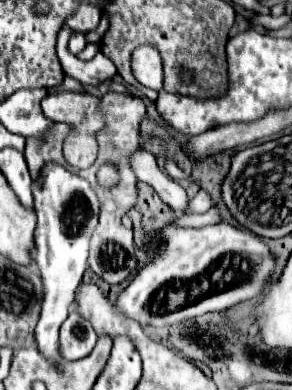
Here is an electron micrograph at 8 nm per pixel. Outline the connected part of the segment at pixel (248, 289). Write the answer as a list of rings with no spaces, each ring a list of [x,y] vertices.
[[[214,224],[204,228],[174,228],[168,226],[162,232],[162,242],[158,244],[156,256],[136,274],[130,286],[118,296],[116,306],[122,314],[136,320],[142,326],[174,326],[184,320],[230,308],[242,300],[258,298],[262,294],[262,286],[266,278],[274,270],[274,258],[268,250],[264,238],[256,238],[256,234],[248,230],[240,230],[230,224]]]

